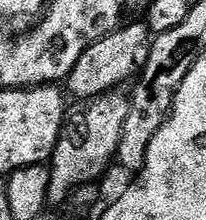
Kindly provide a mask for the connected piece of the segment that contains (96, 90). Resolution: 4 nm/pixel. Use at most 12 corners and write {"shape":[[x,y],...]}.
{"shape":[[142,20],[119,25],[76,60],[78,100],[129,83],[150,55]]}

